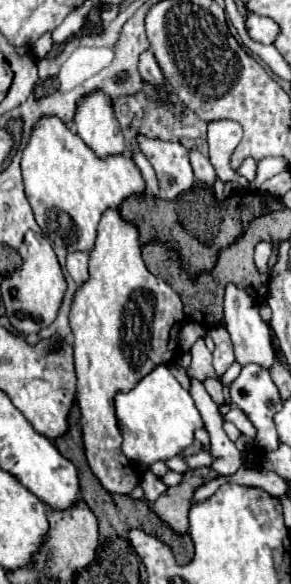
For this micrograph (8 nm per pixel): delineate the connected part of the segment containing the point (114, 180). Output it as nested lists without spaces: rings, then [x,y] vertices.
[[[43,116],[37,120],[35,128],[31,130],[27,148],[23,150],[21,170],[25,194],[37,224],[47,238],[63,244],[69,252],[89,252],[97,236],[97,222],[101,212],[107,208],[117,208],[131,194],[145,192],[145,182],[133,158],[127,158],[125,154],[99,158],[81,140],[81,136],[75,134],[57,116]]]

